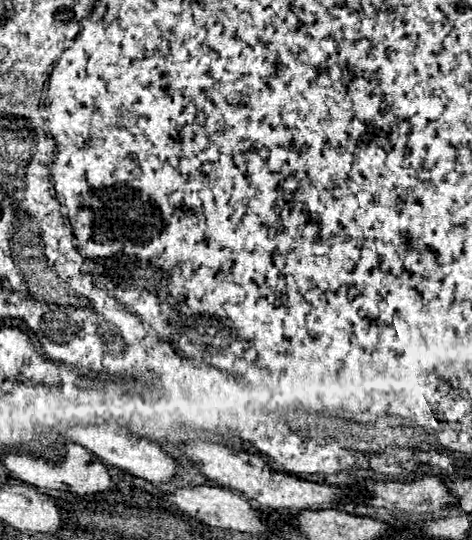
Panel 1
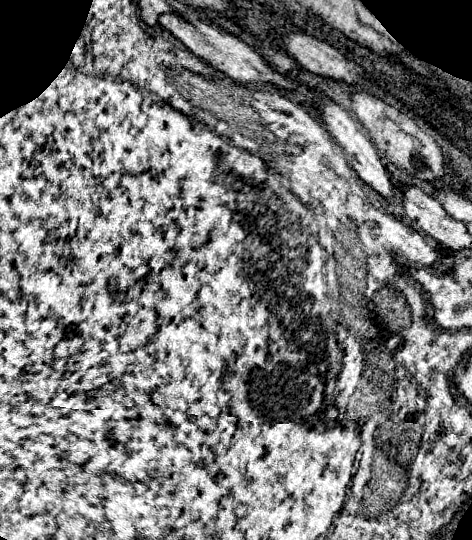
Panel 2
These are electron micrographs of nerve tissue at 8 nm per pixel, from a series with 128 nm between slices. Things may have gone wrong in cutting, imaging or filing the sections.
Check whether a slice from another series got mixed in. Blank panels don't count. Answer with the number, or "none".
none

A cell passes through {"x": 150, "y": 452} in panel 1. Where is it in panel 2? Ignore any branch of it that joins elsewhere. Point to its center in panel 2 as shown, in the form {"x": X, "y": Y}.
{"x": 426, "y": 212}

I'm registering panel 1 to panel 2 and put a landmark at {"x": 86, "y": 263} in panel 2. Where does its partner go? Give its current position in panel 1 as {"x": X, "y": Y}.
{"x": 358, "y": 232}

